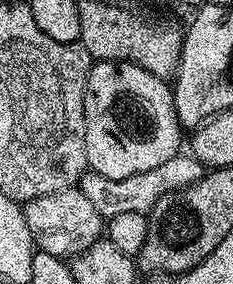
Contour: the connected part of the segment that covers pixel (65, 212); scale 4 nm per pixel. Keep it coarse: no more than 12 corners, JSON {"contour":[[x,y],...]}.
{"contour":[[78,187],[27,201],[35,246],[63,259],[104,233]]}

